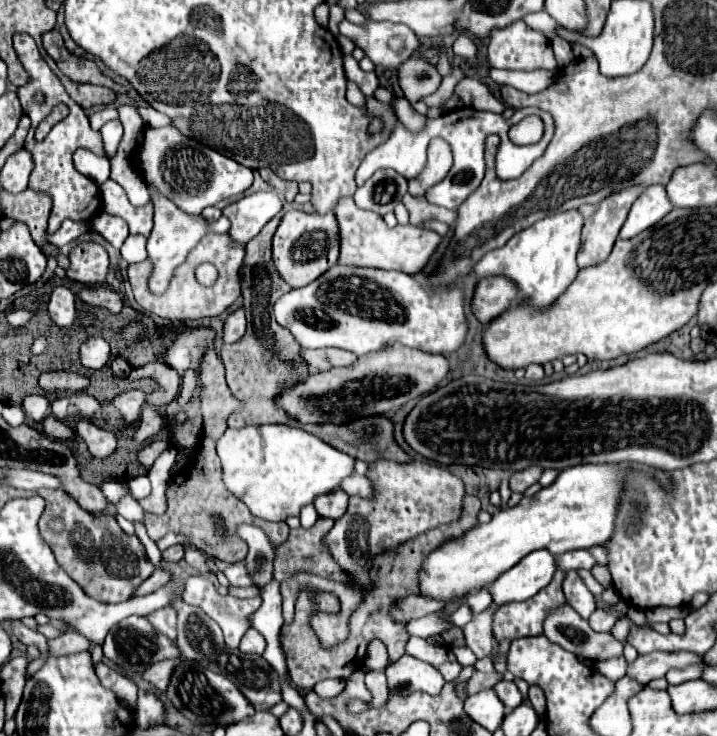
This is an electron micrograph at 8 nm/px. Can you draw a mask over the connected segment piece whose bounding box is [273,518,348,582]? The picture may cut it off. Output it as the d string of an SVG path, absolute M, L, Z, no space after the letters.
M318 518L310 530L304 530L304 528L290 530L288 540L274 548L276 552L273 567L274 579L282 582L289 578L295 572L294 558L296 558L300 568L308 568L314 574L320 574L324 578L348 582L348 576L340 570L340 566L330 556L328 548L324 548L320 542L320 538L326 536L332 524L334 520L330 518Z

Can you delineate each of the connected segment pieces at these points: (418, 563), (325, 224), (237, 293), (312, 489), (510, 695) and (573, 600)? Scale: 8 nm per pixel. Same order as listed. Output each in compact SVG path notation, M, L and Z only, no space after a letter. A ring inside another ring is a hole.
M466 496L464 506L462 506L462 516L460 516L458 524L450 524L446 528L434 528L434 530L426 532L424 536L418 536L418 538L410 540L410 544L404 544L402 548L396 548L394 552L380 556L374 562L374 568L372 568L374 590L366 596L364 604L352 614L352 618L350 618L352 628L350 628L348 638L344 642L332 646L332 648L322 646L320 638L316 636L316 632L310 626L310 616L314 612L336 614L340 610L338 599L334 594L327 592L318 592L310 598L311 593L307 589L301 589L295 604L294 622L284 624L284 628L282 628L282 646L284 646L284 652L286 652L288 672L290 672L290 680L294 682L294 686L300 688L300 690L310 690L324 678L348 678L354 670L358 670L362 666L366 646L374 638L384 642L384 646L388 648L390 662L396 662L400 656L404 656L410 634L406 630L406 624L392 620L390 606L394 606L396 602L408 598L408 596L418 596L420 594L418 576L420 576L420 570L422 570L422 564L424 564L426 556L430 552L434 552L436 548L440 548L442 544L446 544L446 540L462 538L464 532L478 526L478 512L480 512L480 500L476 496Z
M288 210L274 234L272 256L280 276L292 288L300 288L314 282L328 268L332 268L340 256L340 228L336 214L332 210L326 214Z
M208 232L200 244L196 244L192 248L192 254L188 254L186 262L180 264L174 274L172 274L172 282L168 292L164 294L154 294L148 288L148 276L152 274L152 262L144 260L130 264L127 267L127 277L130 282L132 292L136 302L142 306L144 312L148 314L156 314L165 319L170 319L172 322L187 321L189 318L202 318L202 316L218 316L222 314L228 306L234 304L236 298L242 296L242 286L240 286L240 268L244 264L244 246L234 242L228 234L214 234ZM204 262L210 262L218 268L218 280L212 286L202 286L196 280L196 268Z
M286 424L228 428L216 440L216 450L222 460L226 488L242 498L254 516L264 520L298 516L302 506L312 504L316 496L336 492L342 480L354 474L354 458L306 430Z
M502 680L500 684L494 686L494 690L498 692L498 696L502 698L502 702L504 702L504 706L506 706L508 710L514 710L516 706L522 704L522 694L520 694L520 690L516 688L514 682Z
M568 572L562 584L566 602L582 616L582 618L590 618L590 614L596 610L596 600L590 594L590 590L586 588L584 580L580 580L578 572Z

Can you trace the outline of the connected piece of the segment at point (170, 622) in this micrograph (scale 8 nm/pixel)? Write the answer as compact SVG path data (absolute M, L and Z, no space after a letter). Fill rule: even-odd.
M172 606L164 608L162 612L154 612L154 628L156 632L162 632L164 636L168 636L174 644L176 644L176 622L178 622L178 614Z

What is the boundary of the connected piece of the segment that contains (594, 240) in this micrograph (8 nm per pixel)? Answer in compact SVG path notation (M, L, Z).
M632 186L624 188L620 192L614 192L606 196L596 212L584 222L582 228L582 246L578 252L578 266L594 266L608 258L612 252L612 246L618 238L618 232L622 224L626 222L628 210L634 204L636 198L646 190L646 186Z

